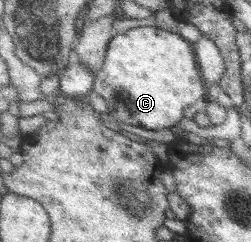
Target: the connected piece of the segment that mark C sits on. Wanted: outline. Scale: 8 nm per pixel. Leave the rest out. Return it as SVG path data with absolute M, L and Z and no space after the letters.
M142 26L115 36L93 91L108 102L119 121L148 130L170 129L186 118L190 106L207 101L202 72L194 43L156 26Z

